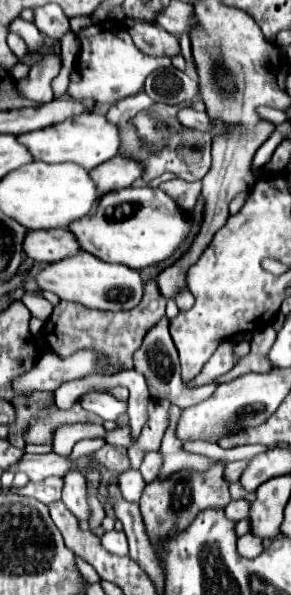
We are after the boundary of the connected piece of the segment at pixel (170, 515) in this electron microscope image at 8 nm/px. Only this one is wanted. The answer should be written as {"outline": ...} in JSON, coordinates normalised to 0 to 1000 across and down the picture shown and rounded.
{"outline":[[[739,778],[718,785],[718,792],[608,792],[567,805],[588,805],[560,815],[560,805],[533,805],[491,822],[485,835],[485,866],[512,896],[512,906],[526,913],[526,923],[540,926],[540,909],[567,906],[581,899],[601,899],[629,892],[629,886],[649,886],[649,879],[670,872],[677,859],[704,852],[773,852],[794,842],[787,815],[766,798],[766,782]]]}

